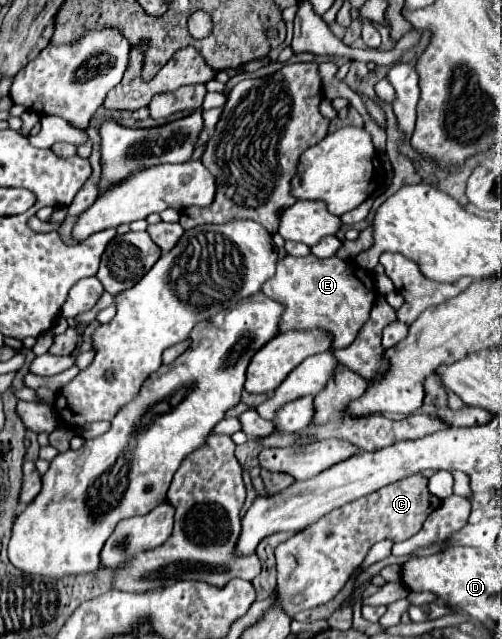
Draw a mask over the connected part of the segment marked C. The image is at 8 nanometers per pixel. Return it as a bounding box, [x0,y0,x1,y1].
[276,474,442,616]

